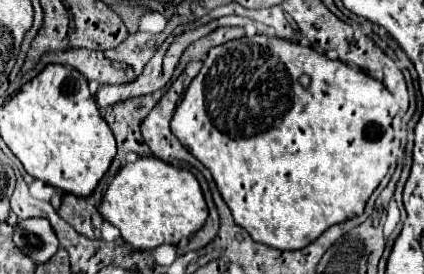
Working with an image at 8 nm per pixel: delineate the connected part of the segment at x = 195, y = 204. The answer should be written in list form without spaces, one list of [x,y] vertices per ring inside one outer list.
[[[139,157],[135,163],[121,167],[107,187],[99,211],[105,221],[121,231],[127,243],[147,251],[163,243],[177,245],[207,219],[207,205],[197,179],[189,171],[177,169],[157,157]]]

